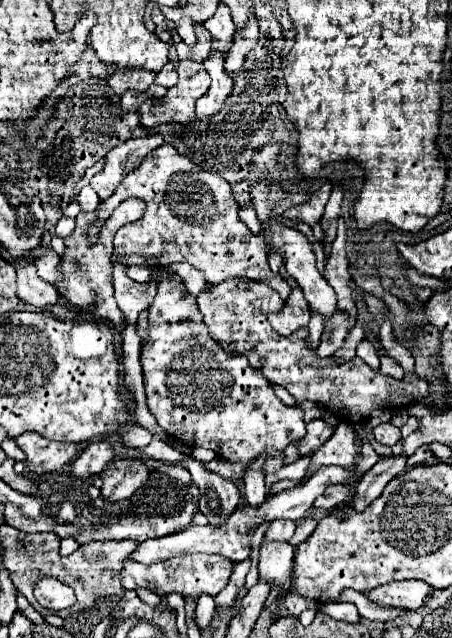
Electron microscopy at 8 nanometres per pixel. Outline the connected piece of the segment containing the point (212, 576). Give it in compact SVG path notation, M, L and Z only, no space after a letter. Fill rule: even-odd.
M219 554L175 556L171 560L163 560L163 562L149 564L149 566L139 564L133 558L125 558L123 570L121 570L121 584L125 588L129 588L129 590L137 590L137 588L149 588L149 584L153 582L161 596L177 592L185 600L197 602L201 594L209 594L209 596L219 594L225 588L225 584L229 582L231 570L233 570L233 562L229 558L225 558L225 556L219 556Z

